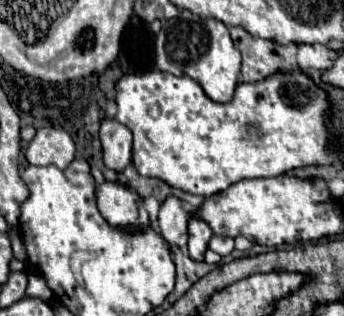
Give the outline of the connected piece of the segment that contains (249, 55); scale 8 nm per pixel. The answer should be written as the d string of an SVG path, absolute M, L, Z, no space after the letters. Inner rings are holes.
M233 26L231 38L243 56L243 82L259 82L275 72L297 72L297 44L279 44L267 38L255 38L245 28Z

